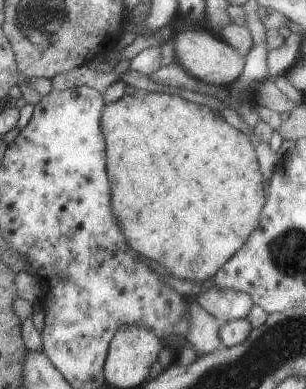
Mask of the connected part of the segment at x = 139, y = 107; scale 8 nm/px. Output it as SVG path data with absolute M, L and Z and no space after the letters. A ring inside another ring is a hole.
M145 91L134 95L123 94L112 102L103 105L100 115L101 133L105 142L105 169L111 190L111 207L116 216L126 242L134 252L142 254L148 260L154 260L164 266L169 274L176 278L197 281L200 284L213 274L244 244L248 234L256 228L260 209L264 206L263 178L260 174L254 147L249 138L233 126L230 126L218 111L206 105L192 103L185 95L165 94L162 91Z

